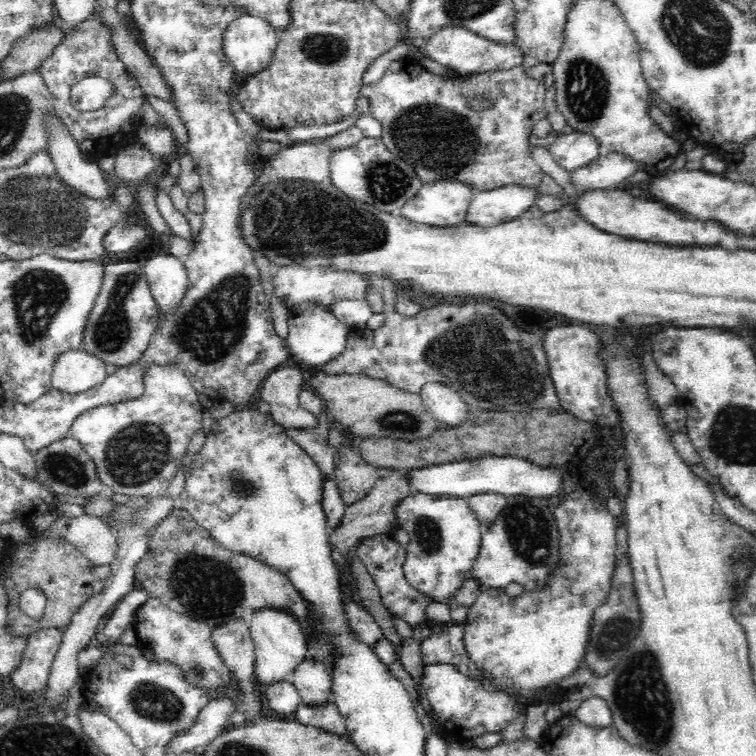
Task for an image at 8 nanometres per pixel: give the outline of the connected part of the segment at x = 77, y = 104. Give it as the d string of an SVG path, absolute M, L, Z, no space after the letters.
M102 77L77 80L71 89L70 101L76 110L88 112L102 108L111 94L111 84Z

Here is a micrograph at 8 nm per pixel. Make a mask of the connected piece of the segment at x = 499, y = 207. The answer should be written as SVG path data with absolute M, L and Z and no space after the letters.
M502 184L493 189L476 189L466 217L467 223L504 224L518 218L534 206L540 196L540 184Z

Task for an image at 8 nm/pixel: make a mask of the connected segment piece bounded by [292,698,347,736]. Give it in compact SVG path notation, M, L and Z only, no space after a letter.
M329 698L318 704L306 704L300 700L294 709L292 713L302 724L324 728L326 732L341 733L342 736L347 734L338 705Z

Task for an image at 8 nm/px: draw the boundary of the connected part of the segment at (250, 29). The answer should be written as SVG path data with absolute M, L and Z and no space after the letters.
M243 13L236 20L230 22L228 31L223 36L225 53L233 60L235 77L238 82L244 76L251 73L260 72L270 64L271 57L274 56L275 45L278 44L279 30L270 25L270 21L265 17L256 16L252 13Z

